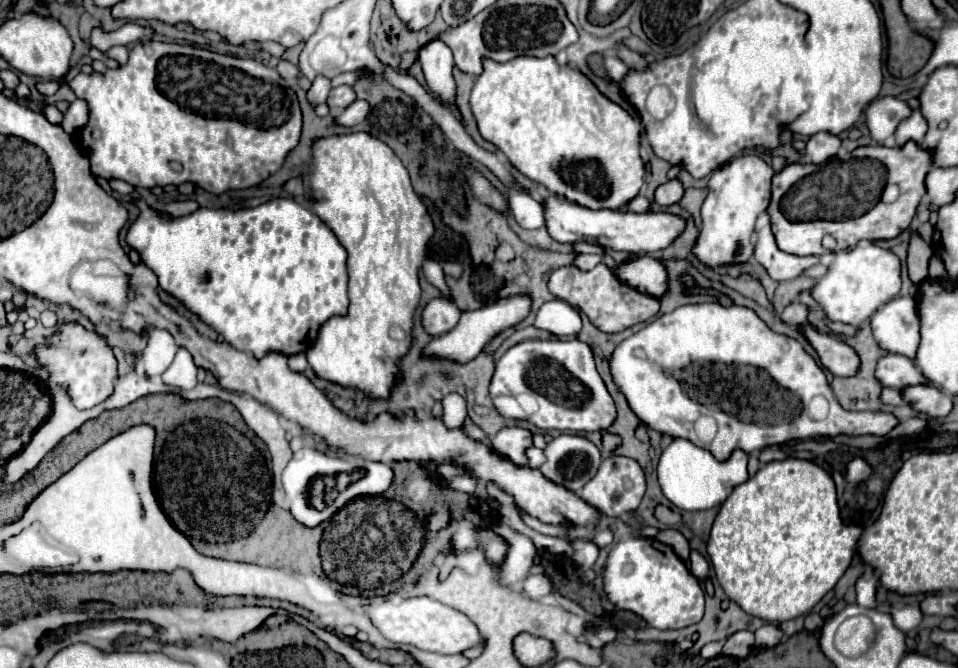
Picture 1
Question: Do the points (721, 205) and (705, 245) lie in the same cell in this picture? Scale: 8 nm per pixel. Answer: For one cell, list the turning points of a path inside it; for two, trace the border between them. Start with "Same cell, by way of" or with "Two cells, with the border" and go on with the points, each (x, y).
Same cell, by way of (722, 226)

